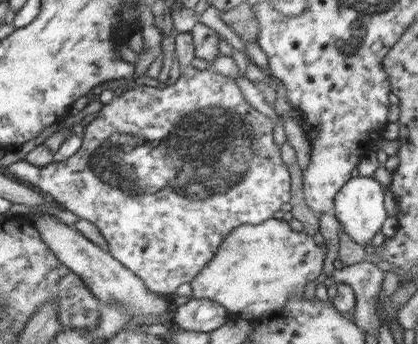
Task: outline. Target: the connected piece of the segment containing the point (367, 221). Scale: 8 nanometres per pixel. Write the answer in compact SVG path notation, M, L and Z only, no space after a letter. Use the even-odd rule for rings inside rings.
M357 176L349 179L347 186L336 196L333 213L339 220L343 230L341 232L349 234L354 242L365 246L381 230L381 224L385 222L385 206L383 206L383 186L371 178L371 176Z

